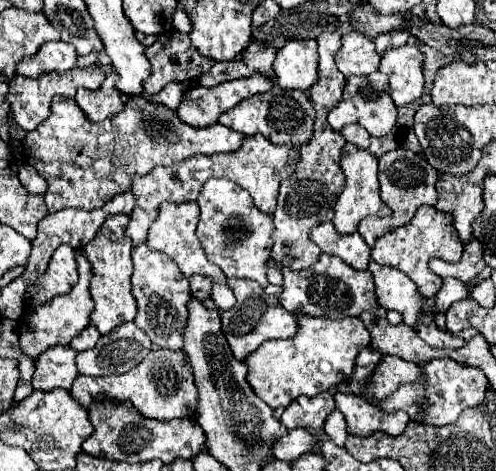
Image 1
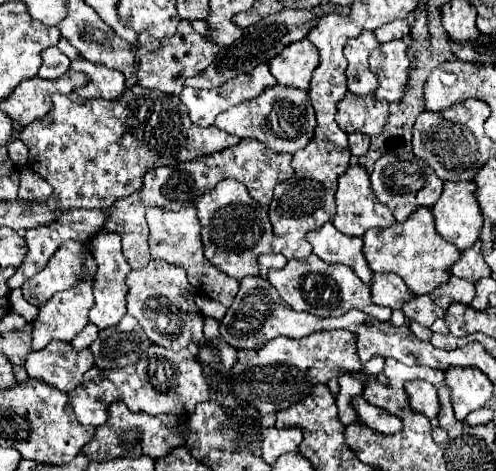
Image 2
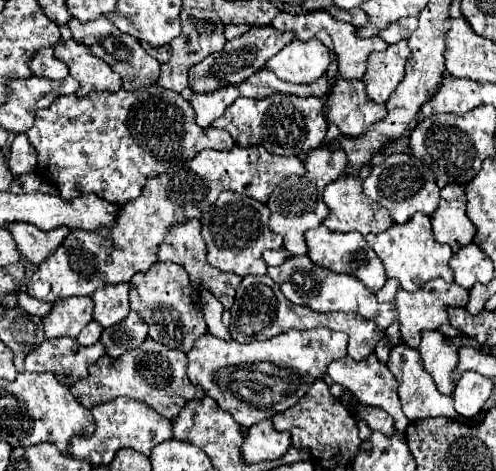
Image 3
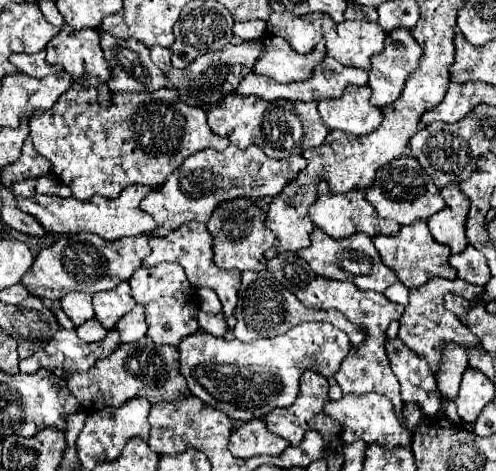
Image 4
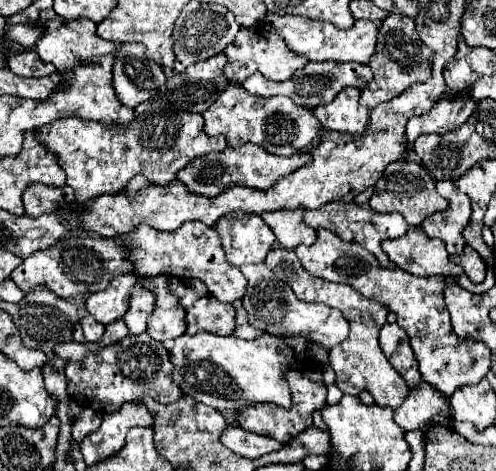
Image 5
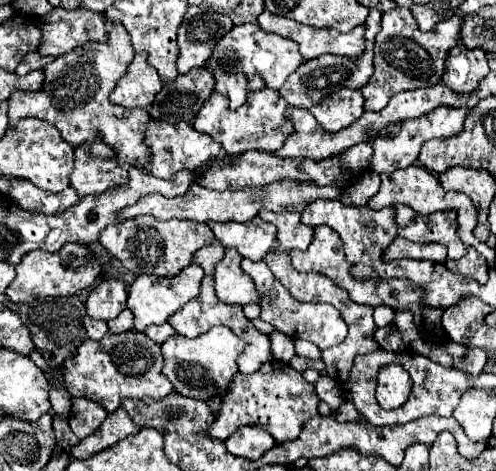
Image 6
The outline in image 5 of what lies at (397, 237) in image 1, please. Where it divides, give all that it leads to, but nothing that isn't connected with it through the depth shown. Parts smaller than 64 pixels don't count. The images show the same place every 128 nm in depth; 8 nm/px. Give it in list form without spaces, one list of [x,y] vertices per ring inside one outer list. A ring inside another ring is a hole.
[[[410,226],[408,232],[396,240],[384,240],[382,250],[388,260],[414,276],[460,276],[462,268],[450,260],[444,242],[428,238],[420,226]]]

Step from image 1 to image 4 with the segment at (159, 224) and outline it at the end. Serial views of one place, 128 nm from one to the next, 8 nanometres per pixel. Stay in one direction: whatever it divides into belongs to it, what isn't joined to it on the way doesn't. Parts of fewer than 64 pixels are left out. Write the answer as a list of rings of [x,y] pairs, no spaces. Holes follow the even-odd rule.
[[[188,222],[182,228],[168,234],[166,238],[150,238],[150,248],[152,248],[152,252],[144,260],[144,266],[156,266],[160,262],[178,262],[184,268],[190,284],[196,288],[202,288],[202,286],[212,288],[222,302],[224,316],[226,318],[232,316],[236,300],[238,300],[238,288],[240,288],[240,276],[242,274],[238,270],[220,270],[214,264],[214,260],[212,260],[212,236],[206,230],[206,224]]]

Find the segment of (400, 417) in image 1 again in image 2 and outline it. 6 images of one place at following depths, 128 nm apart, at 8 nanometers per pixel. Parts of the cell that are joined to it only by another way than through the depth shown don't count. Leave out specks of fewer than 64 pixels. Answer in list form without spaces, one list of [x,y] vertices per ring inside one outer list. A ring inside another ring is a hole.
[[[354,396],[352,398],[352,406],[358,414],[358,420],[382,434],[396,434],[400,432],[402,428],[402,422],[398,416],[374,406],[374,404],[368,404],[362,396]]]

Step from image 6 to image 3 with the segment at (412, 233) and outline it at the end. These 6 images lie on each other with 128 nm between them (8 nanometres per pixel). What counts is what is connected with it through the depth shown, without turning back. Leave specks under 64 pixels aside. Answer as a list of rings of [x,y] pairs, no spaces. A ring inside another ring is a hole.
[[[448,184],[440,190],[440,206],[432,214],[434,238],[448,244],[452,252],[468,246],[474,238],[474,224],[466,216],[466,194],[460,184]]]

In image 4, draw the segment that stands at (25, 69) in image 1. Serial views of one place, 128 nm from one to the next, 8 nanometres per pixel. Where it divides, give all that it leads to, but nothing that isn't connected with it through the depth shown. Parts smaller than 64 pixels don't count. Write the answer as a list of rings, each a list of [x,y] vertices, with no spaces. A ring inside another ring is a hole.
[[[38,52],[38,54],[12,54],[10,56],[10,62],[20,72],[24,72],[28,76],[34,76],[34,78],[44,78],[44,76],[60,70],[58,64],[56,66],[50,66],[46,62],[46,54],[44,52]]]

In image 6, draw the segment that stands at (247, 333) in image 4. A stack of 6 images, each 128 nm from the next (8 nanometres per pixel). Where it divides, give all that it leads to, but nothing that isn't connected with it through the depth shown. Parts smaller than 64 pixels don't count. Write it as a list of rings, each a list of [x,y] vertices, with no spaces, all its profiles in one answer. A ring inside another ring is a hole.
[[[242,260],[242,270],[254,280],[256,290],[260,292],[260,320],[272,324],[278,332],[290,336],[292,340],[310,340],[320,350],[340,344],[346,338],[346,322],[342,320],[340,312],[328,304],[304,304],[292,298],[292,294],[274,278],[266,262],[250,262]]]

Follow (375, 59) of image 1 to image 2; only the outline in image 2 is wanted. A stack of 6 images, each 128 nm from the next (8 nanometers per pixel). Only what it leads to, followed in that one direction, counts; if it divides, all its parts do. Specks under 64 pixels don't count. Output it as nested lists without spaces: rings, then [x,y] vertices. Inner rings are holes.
[[[362,32],[356,38],[350,38],[344,46],[344,56],[348,58],[346,84],[348,90],[360,96],[372,94],[378,88],[378,76],[368,68],[368,56],[376,50],[378,42],[374,32]]]

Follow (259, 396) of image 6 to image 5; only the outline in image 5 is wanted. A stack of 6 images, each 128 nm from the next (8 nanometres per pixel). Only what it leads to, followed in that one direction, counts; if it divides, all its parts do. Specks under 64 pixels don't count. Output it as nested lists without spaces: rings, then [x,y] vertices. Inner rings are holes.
[[[290,370],[286,374],[286,380],[288,380],[290,390],[292,390],[292,408],[290,410],[280,408],[280,406],[274,406],[274,404],[248,406],[248,408],[244,408],[240,412],[238,426],[244,428],[244,430],[250,430],[250,432],[256,432],[256,434],[270,436],[270,438],[274,438],[274,440],[278,440],[282,444],[288,444],[298,432],[310,428],[312,426],[312,414],[316,410],[320,410],[318,406],[324,406],[326,404],[326,386],[322,382],[312,382],[302,372],[296,372],[296,370]]]

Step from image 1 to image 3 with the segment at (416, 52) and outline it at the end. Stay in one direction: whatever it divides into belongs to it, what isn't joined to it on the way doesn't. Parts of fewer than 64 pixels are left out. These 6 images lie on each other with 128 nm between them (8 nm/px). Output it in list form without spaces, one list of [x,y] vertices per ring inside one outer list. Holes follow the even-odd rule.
[[[406,40],[388,46],[388,50],[380,54],[368,56],[368,68],[362,82],[366,84],[366,92],[374,102],[378,104],[388,102],[390,94],[404,78],[404,64],[408,56],[410,56],[410,48]]]

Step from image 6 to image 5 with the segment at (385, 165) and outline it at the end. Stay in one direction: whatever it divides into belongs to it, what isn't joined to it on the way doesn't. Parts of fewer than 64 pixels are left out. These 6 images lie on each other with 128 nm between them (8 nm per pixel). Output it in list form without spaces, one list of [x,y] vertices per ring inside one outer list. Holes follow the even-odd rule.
[[[458,92],[454,96],[456,100],[440,100],[432,106],[428,114],[414,116],[408,120],[408,126],[406,126],[408,148],[412,148],[414,140],[422,134],[428,134],[428,132],[446,134],[460,128],[466,122],[466,116],[474,112],[476,102],[468,96],[468,92]]]

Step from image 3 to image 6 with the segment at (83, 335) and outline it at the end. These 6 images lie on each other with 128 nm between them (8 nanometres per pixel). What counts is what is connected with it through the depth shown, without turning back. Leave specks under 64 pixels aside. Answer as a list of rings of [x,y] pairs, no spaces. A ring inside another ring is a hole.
[[[90,316],[84,318],[84,328],[86,328],[88,338],[92,338],[92,340],[100,340],[100,338],[108,332],[106,322],[102,322],[102,320],[94,320],[94,318],[90,318]]]

